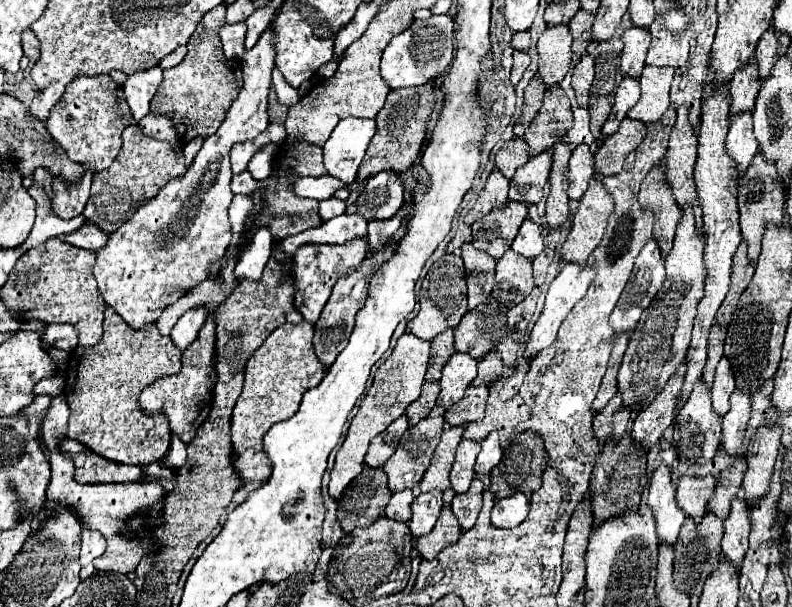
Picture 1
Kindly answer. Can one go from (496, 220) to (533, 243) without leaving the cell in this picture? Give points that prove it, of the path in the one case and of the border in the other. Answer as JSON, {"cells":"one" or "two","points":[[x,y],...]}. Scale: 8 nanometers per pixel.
{"cells":"two","points":[[511,248],[523,221],[528,218]]}

